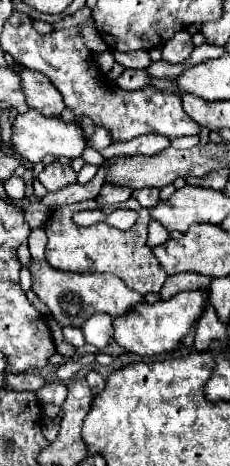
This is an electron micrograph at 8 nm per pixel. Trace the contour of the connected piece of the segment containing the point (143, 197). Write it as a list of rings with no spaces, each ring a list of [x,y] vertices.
[[[136,189],[132,191],[132,197],[136,197],[140,201],[142,207],[154,207],[160,199],[158,199],[158,189]]]

